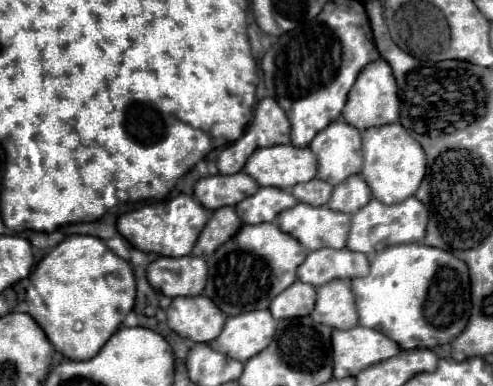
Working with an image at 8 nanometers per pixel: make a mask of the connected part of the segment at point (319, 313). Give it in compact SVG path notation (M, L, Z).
M335 279L333 283L325 283L325 287L319 287L311 319L315 323L323 323L333 329L355 327L359 317L357 317L355 297L351 293L351 283Z

